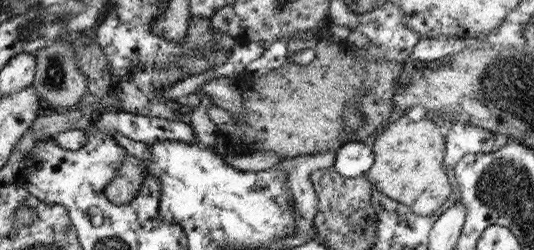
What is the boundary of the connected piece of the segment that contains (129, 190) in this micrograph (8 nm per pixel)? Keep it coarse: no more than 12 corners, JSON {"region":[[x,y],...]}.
{"region":[[126,151],[108,185],[114,204],[132,203],[148,175],[147,161]]}

